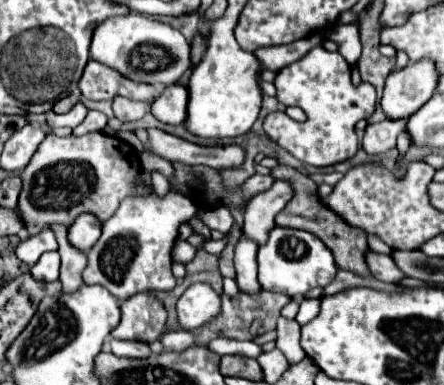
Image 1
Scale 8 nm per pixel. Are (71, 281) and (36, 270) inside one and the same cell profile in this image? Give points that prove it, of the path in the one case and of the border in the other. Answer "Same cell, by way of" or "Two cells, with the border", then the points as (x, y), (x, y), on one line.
Two cells, with the border (58, 251), (62, 254), (61, 268), (59, 271), (59, 280)

